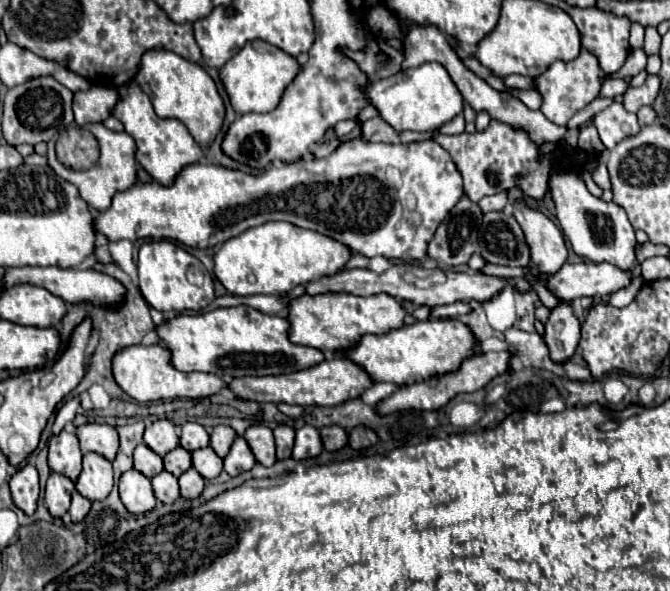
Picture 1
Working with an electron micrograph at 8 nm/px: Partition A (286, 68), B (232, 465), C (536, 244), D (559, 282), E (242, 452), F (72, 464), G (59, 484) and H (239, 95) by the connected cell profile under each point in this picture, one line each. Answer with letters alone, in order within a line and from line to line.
A H
B E
C
D
F
G

